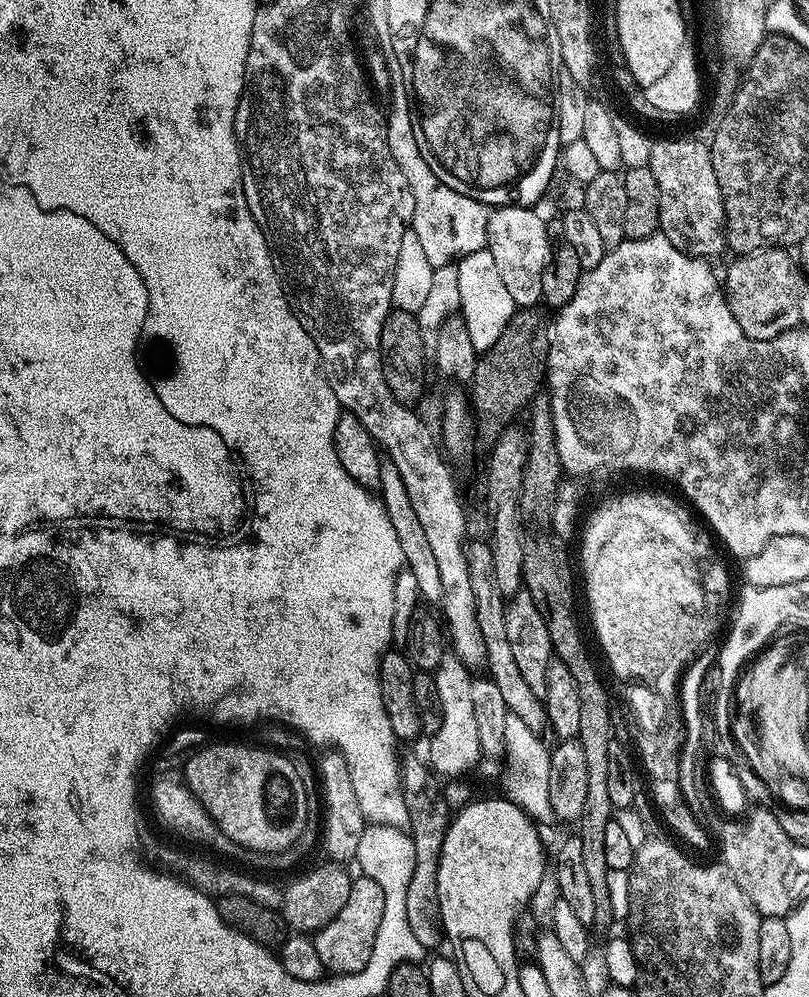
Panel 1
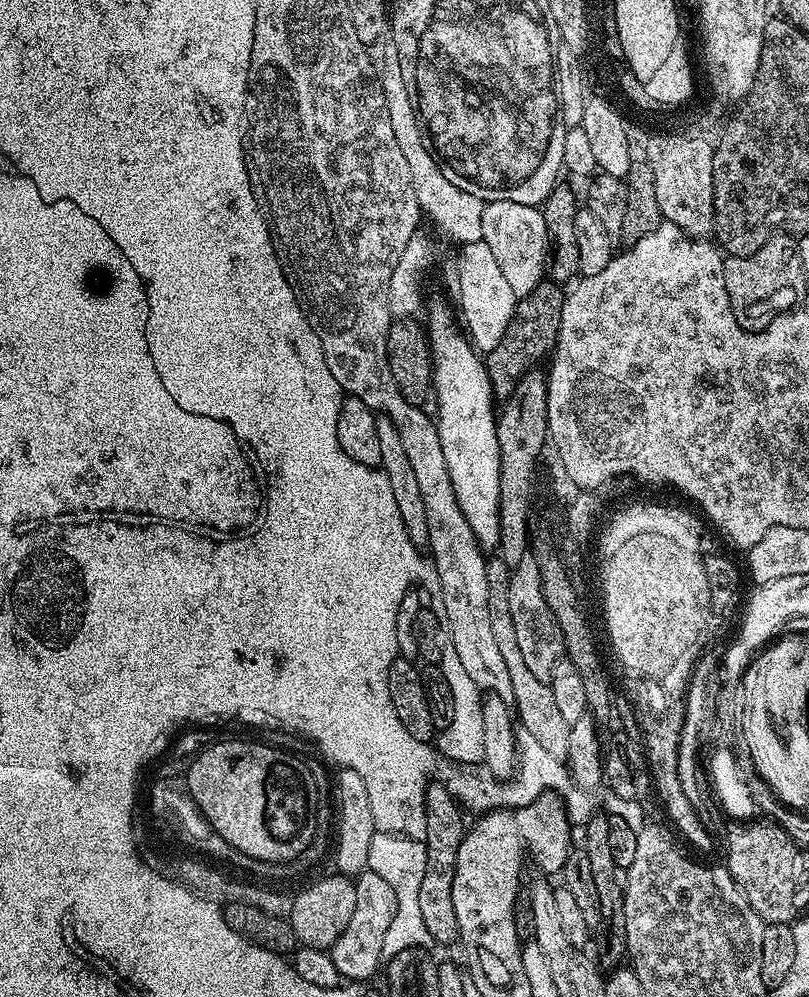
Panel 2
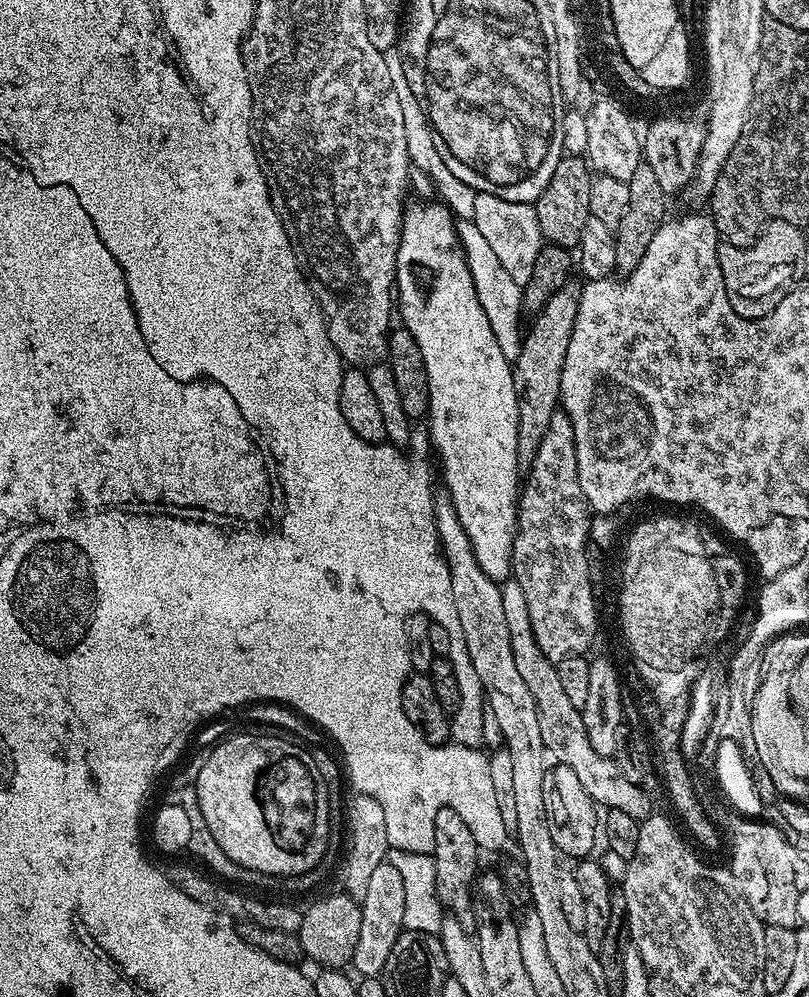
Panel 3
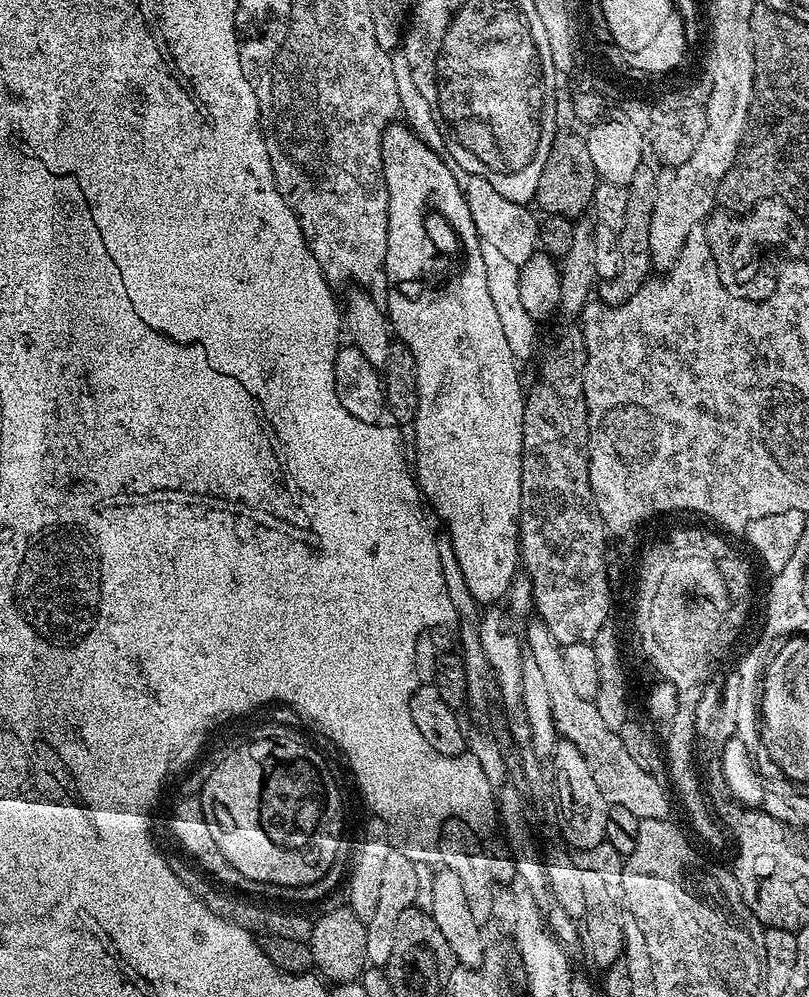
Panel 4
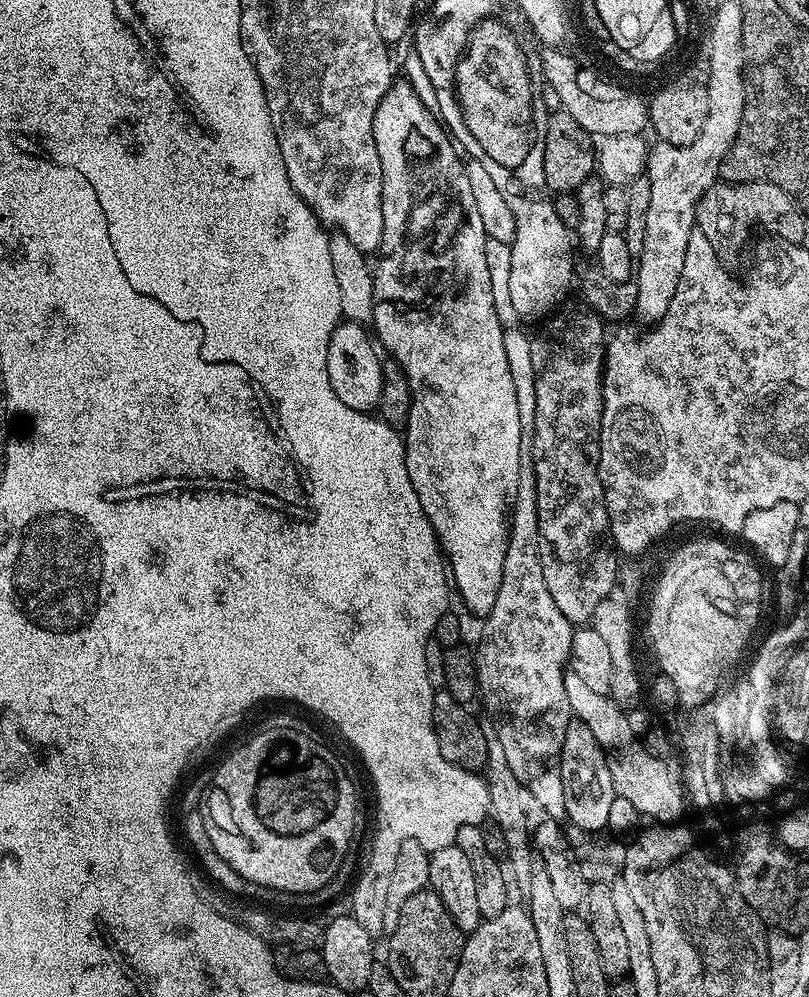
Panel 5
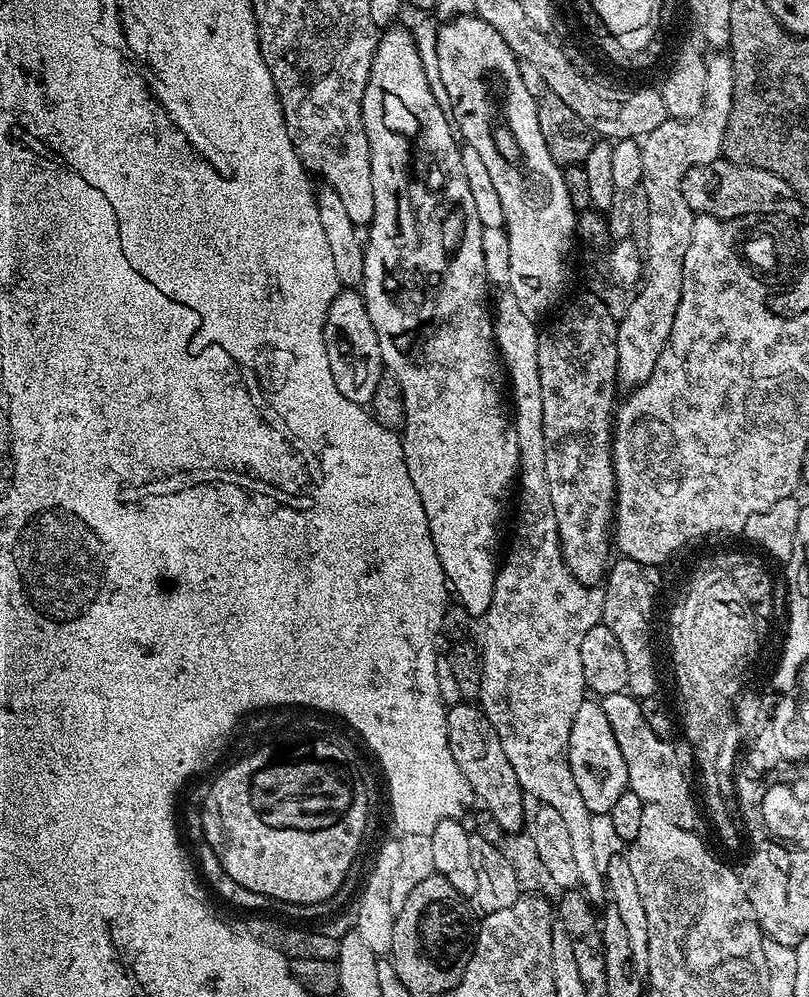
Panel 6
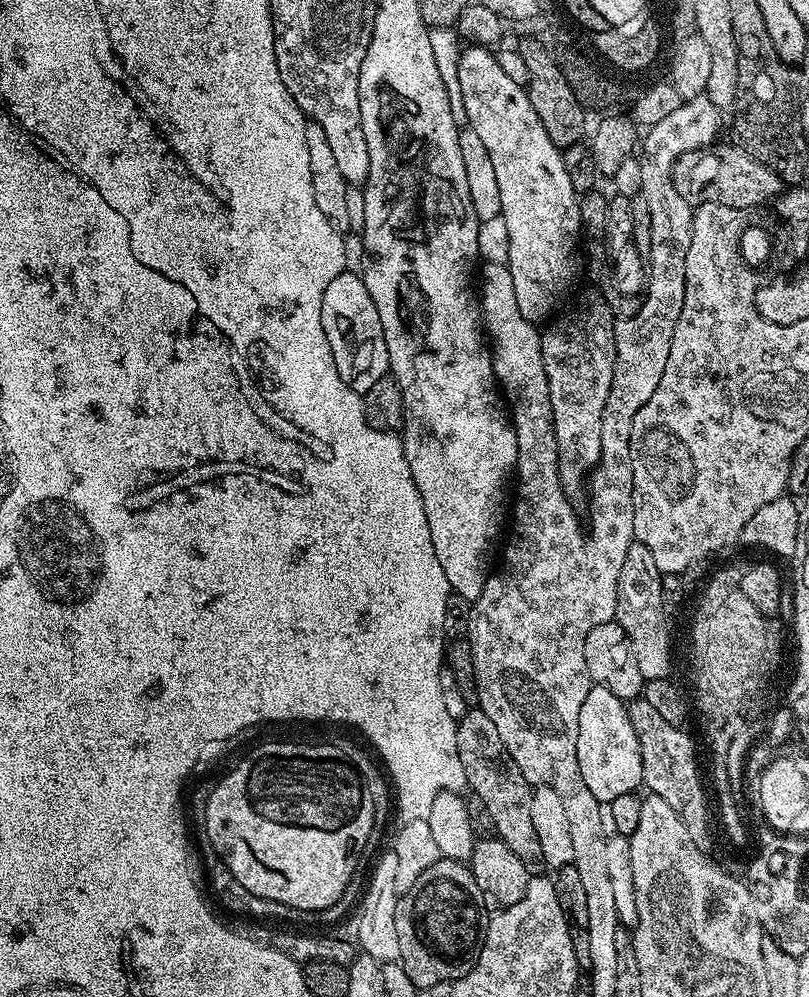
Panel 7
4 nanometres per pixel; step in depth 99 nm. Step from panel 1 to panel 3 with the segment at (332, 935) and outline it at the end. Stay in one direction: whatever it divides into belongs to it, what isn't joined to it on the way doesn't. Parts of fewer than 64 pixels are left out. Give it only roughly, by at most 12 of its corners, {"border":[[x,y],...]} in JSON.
{"border":[[385,862],[359,901],[351,967],[376,978],[404,928],[406,891]]}

